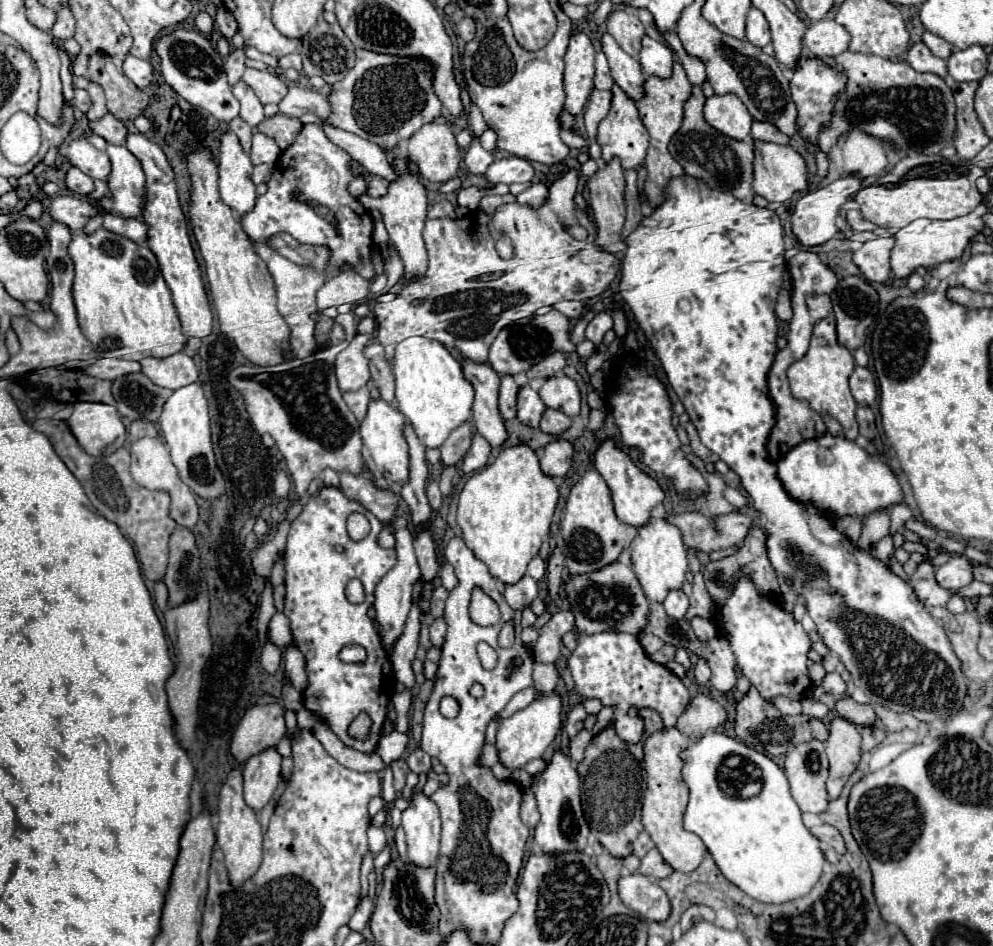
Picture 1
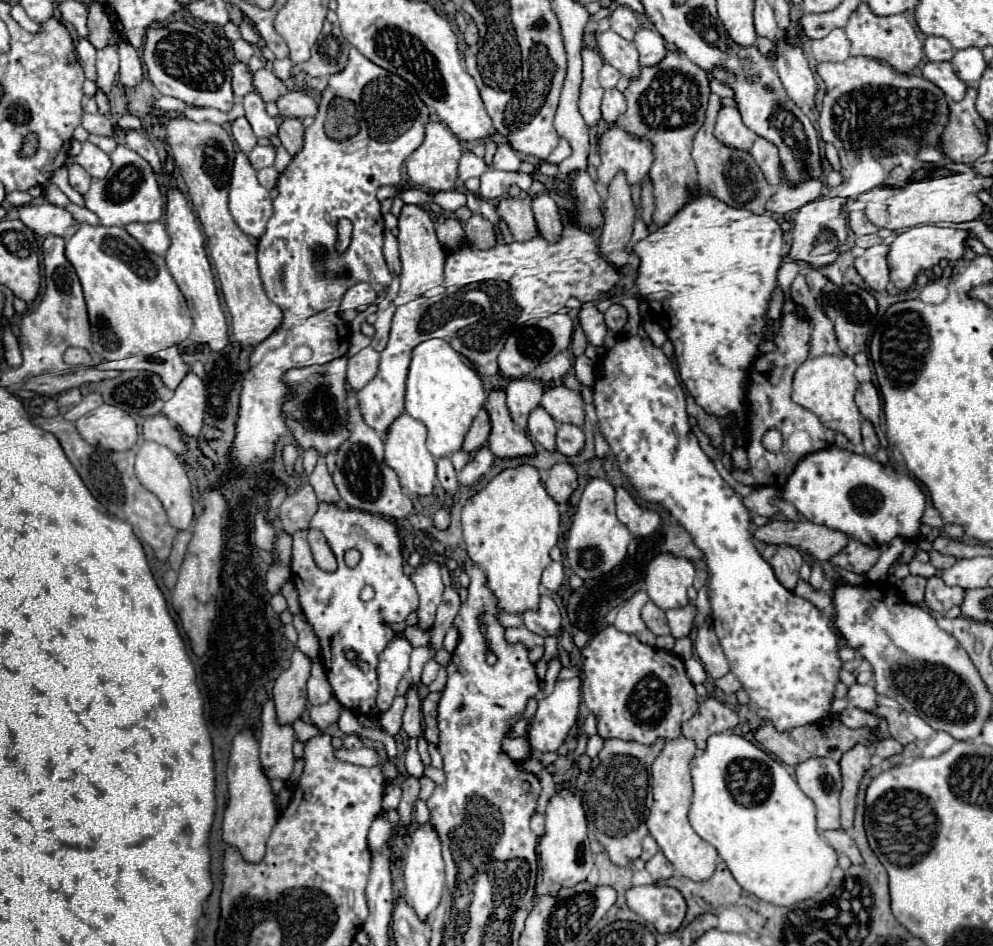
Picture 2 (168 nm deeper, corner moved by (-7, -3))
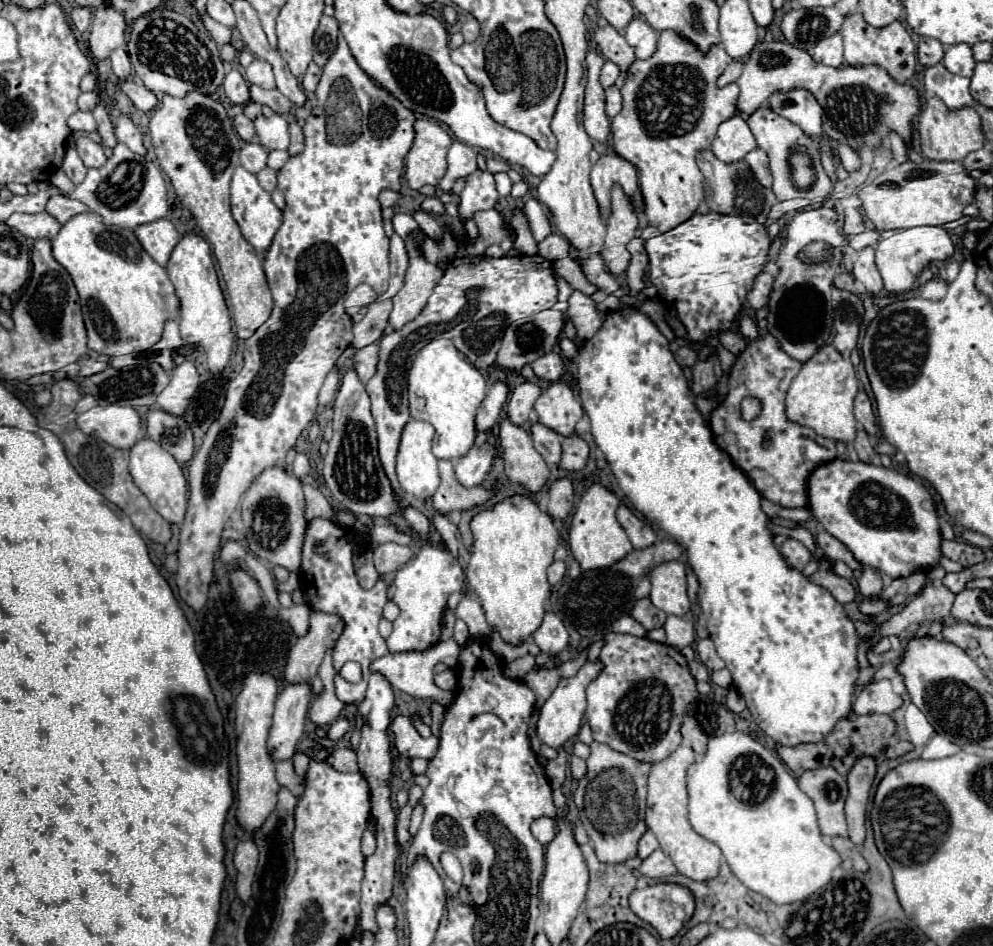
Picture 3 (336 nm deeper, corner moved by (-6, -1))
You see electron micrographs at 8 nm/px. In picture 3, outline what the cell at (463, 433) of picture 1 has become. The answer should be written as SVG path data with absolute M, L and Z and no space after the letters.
M504 381L492 383L486 399L482 401L478 415L476 415L476 427L478 431L486 431L494 427L494 423L500 419L500 411L508 399L508 385Z

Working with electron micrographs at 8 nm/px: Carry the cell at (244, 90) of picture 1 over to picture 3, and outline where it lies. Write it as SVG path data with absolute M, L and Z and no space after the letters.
M260 115L256 121L256 135L262 147L266 147L268 151L274 149L288 149L290 145L290 137L288 137L288 123L282 115L272 115L272 117L264 117Z

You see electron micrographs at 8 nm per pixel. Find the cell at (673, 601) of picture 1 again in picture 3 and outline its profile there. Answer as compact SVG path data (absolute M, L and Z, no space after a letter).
M668 615L664 629L666 629L666 637L668 637L666 643L676 649L692 645L692 641L694 641L694 623L686 617Z

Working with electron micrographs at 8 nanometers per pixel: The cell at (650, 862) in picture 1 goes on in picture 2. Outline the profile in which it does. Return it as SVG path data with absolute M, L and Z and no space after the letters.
M661 851L647 861L645 869L653 877L653 881L663 881L663 879L669 879L673 875L673 865L667 861L667 857Z

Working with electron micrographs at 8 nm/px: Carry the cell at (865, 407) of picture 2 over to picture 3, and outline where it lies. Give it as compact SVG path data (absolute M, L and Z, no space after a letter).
M858 391L856 395L856 401L854 401L854 417L856 421L862 423L862 427L866 429L868 435L876 435L878 427L876 427L876 417L874 417L874 411L872 411L872 403L870 403L870 397L866 395L866 391Z

